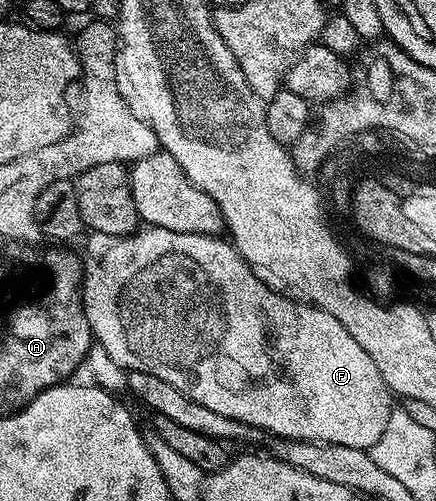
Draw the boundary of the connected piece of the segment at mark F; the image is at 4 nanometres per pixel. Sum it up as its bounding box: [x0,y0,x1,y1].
[84,227,394,450]

